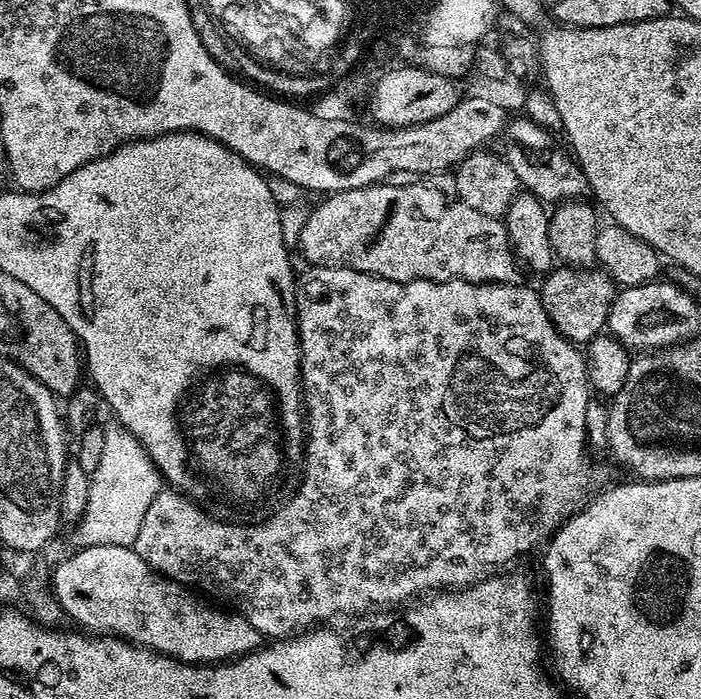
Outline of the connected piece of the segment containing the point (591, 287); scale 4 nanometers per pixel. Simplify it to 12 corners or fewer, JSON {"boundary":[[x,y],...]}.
{"boundary":[[556,266],[539,285],[571,343],[605,331],[617,283],[596,266]]}

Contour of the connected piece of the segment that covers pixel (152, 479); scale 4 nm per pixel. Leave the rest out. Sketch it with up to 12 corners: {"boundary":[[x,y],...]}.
{"boundary":[[105,427],[81,549],[130,546],[162,491],[148,451]]}

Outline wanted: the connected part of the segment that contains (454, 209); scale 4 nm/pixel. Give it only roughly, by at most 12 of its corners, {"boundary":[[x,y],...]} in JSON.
{"boundary":[[428,182],[334,192],[309,265],[515,284],[503,219]]}

